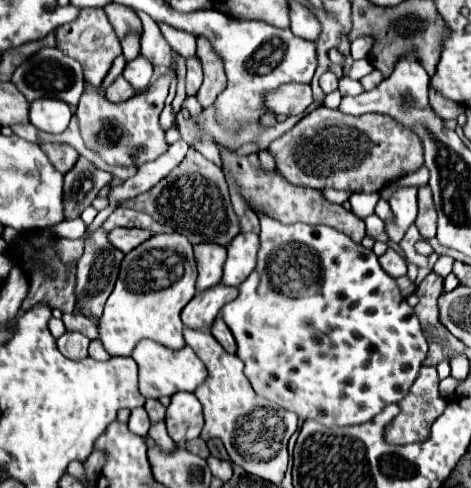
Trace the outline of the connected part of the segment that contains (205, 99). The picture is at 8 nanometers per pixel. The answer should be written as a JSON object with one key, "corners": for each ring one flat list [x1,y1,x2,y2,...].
{"corners":[[198,36,196,54,198,54,198,58,202,60,202,66,204,66,204,82,202,82,196,98,204,108,208,108,208,106,212,106,214,98,226,88,224,64,222,64,222,58,214,52,210,40,206,40,204,36]]}

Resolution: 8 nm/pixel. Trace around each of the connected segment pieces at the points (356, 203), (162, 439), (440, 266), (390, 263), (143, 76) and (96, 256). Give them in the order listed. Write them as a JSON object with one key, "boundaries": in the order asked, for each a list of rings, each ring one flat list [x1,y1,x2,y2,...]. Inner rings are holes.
{"boundaries":[[[352,194,350,196,350,204,352,204,352,212,358,218,366,218,368,214,374,214,374,206,378,202,378,194]],[[162,420,156,422,156,424,152,424,148,436,152,436,164,450,172,450,172,448,176,446,176,444,172,444,172,440,170,440,170,436,168,436,168,432,166,432,166,424,164,424]],[[440,256,432,270,434,270,438,276,448,276,448,274,452,272,452,264,454,264,454,258,450,258,450,256]],[[388,248,384,256,380,256,380,264,382,264,382,268,392,278,398,278,398,276,404,276,406,274,406,260,396,250,392,250,392,248]],[[136,56,134,60,130,60,122,72,122,76,140,92,148,86,150,76,152,76,152,64,146,56]],[[98,228,88,234,88,238,84,240,84,254,78,260,78,272,76,272,76,300,84,316,98,316,98,318,102,316,102,308,110,292,114,290,122,260,124,260,124,254,110,244,108,232,104,228]]]}

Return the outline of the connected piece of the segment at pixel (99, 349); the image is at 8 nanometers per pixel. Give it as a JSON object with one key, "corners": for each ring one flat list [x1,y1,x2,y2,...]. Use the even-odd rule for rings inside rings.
{"corners":[[100,338,90,342,88,354,90,354,92,358,98,358,98,360,108,360,108,358,110,358,110,354,106,352,106,348,104,348,104,344,102,344,102,340,100,340]]}

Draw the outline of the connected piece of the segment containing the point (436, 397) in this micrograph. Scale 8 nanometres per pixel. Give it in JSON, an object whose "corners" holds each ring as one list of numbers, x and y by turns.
{"corners":[[422,366,420,368,420,374,418,374,416,382,412,384,408,396,402,402,398,402,402,412,386,428,386,440,390,444,410,444,410,442,422,442,422,440,430,438,430,426,436,422,436,418,446,408,446,398,440,396,438,382,440,382,440,378,438,378,434,366]]}

